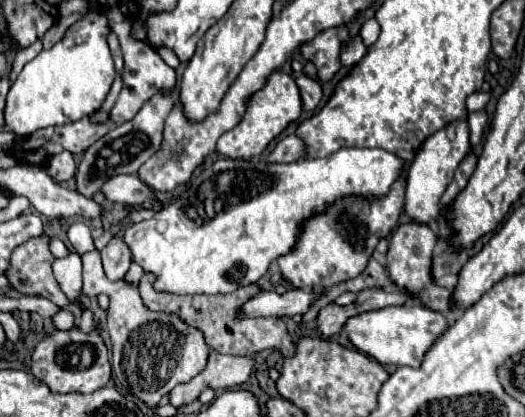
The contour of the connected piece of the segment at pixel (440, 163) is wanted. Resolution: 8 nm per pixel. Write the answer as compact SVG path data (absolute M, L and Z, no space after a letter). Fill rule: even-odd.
M456 120L426 138L422 144L418 156L414 158L410 170L408 170L408 180L406 180L406 204L404 204L404 214L418 222L418 224L430 224L440 216L438 210L438 200L444 194L446 186L452 182L454 170L458 168L460 160L470 152L468 144L468 122L466 120Z

